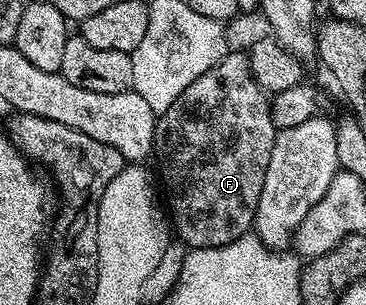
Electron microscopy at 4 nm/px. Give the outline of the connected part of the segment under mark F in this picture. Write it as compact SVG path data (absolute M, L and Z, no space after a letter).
M230 50L219 62L211 65L211 69L207 69L207 73L195 77L195 81L191 81L191 85L187 85L187 89L183 89L183 93L179 93L177 100L165 110L165 114L156 120L156 130L158 132L166 131L165 139L158 138L156 140L155 155L162 159L161 179L165 182L165 195L169 198L170 208L168 207L168 210L171 212L171 223L176 234L178 231L181 234L182 241L189 243L190 248L222 247L231 241L235 241L240 235L246 234L253 227L253 219L257 216L257 206L263 189L263 181L267 177L267 165L271 165L271 149L275 145L279 130L271 117L270 102L270 96L259 86L251 73L248 54L244 50Z

